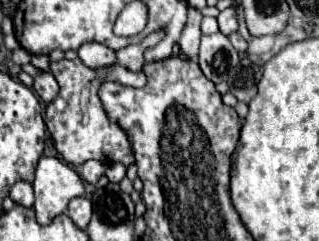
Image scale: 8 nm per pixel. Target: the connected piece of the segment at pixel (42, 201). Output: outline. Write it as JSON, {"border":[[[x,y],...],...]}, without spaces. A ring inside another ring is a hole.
{"border":[[[41,156],[35,168],[35,214],[39,224],[49,224],[55,216],[67,210],[67,204],[75,196],[83,196],[85,186],[79,174],[59,158]]]}

